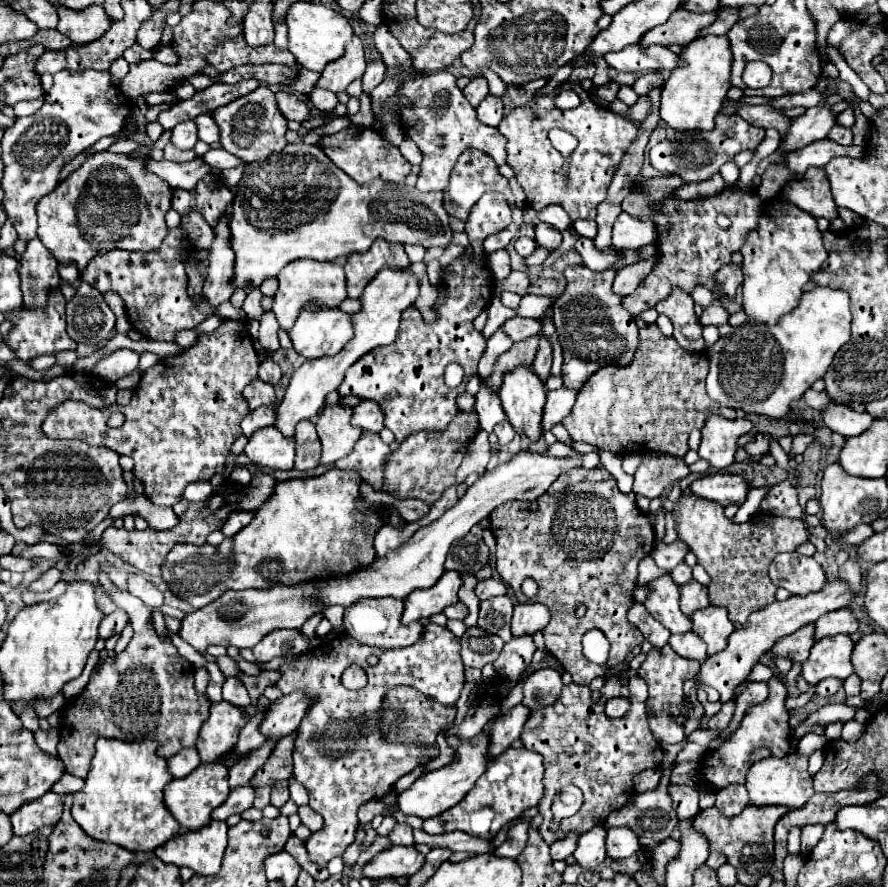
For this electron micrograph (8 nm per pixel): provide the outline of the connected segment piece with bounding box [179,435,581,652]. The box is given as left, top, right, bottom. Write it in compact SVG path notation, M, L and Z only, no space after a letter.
M524 435L522 438L521 452L509 460L503 466L497 466L493 470L487 470L477 482L465 492L459 502L449 508L439 520L433 524L419 528L405 544L399 548L387 552L383 558L375 558L373 564L369 564L365 570L357 570L355 574L343 576L343 578L329 578L321 582L301 582L295 586L277 584L267 590L227 590L221 598L207 604L201 610L195 610L183 618L183 628L179 636L189 642L197 652L205 652L211 644L221 646L237 646L237 648L253 648L257 642L261 642L269 632L281 630L281 628L301 628L305 620L309 620L315 614L325 612L329 606L351 606L353 602L361 598L405 598L409 592L417 588L429 588L433 586L441 574L445 572L443 562L447 556L449 546L457 540L469 534L469 530L479 524L479 520L487 518L491 510L501 506L507 500L537 500L537 496L545 494L549 484L557 480L557 476L579 468L579 458L553 458L545 454L531 452L527 447L529 439Z

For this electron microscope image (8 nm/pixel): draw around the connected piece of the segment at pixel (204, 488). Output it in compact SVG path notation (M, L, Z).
M197 480L197 482L191 482L185 490L183 490L183 498L189 500L189 502L203 502L203 500L209 500L209 496L213 494L213 486L205 480Z

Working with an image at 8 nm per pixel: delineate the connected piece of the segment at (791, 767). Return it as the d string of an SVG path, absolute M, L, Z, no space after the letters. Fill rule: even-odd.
M791 752L783 758L765 758L755 762L747 772L747 782L751 804L755 806L791 806L791 808L803 808L807 800L815 794L811 784L811 774L807 772L807 758L797 756L797 752Z

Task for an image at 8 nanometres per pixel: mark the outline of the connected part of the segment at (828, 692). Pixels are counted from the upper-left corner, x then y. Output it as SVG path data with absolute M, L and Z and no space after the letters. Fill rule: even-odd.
M829 678L829 680L819 682L815 688L817 688L817 694L819 694L819 696L833 696L841 686L843 686L841 680L837 680L837 678Z

